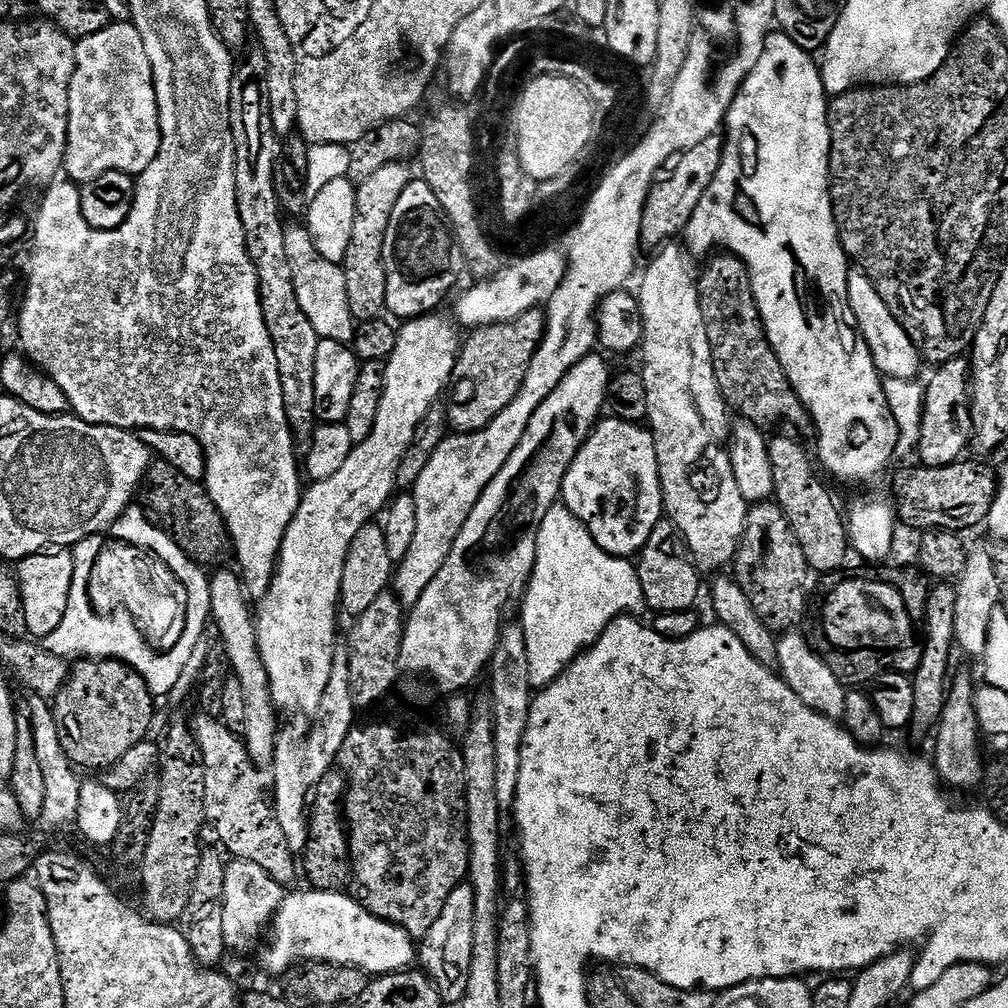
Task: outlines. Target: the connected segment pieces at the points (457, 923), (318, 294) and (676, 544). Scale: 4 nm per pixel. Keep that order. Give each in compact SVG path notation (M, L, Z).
M471 883L457 886L442 906L442 914L422 938L418 948L418 964L425 976L440 989L445 997L463 997L470 982L472 947L474 946L474 890Z
M289 227L285 231L284 237L286 238L286 258L289 259L290 274L293 275L298 304L310 319L316 335L320 339L351 343L356 324L349 310L343 267L331 263L317 253L317 248L314 246L313 239L310 238L307 227Z
M662 520L652 531L646 546L639 553L637 572L645 607L654 610L653 613L680 613L696 606L700 592L699 571L673 522Z

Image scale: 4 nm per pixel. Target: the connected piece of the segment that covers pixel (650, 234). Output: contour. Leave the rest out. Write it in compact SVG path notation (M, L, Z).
M719 135L706 138L698 146L675 158L674 163L667 169L668 177L656 180L645 202L644 217L641 222L640 238L645 249L646 247L652 248L651 250L659 249L665 242L683 233L702 194L706 194L710 182L718 174L718 166L723 156L724 140Z

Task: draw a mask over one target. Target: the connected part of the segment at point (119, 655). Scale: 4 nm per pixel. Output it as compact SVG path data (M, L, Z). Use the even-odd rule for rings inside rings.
M187 558L177 559L174 564L174 571L178 578L178 586L190 596L190 622L192 622L192 632L184 634L178 650L174 652L164 652L164 656L170 658L156 658L148 646L152 644L156 648L156 636L150 632L148 624L144 622L142 614L146 614L146 581L144 580L144 612L140 604L140 586L143 580L134 580L134 574L126 568L128 572L128 588L116 588L116 604L114 604L114 620L100 620L92 616L86 610L74 608L74 612L66 612L58 630L54 634L43 637L42 647L54 655L65 658L87 658L89 660L121 660L123 664L128 664L146 682L146 686L152 691L153 697L165 698L177 685L178 678L182 675L187 662L190 660L194 648L200 639L205 635L204 627L209 627L212 607L210 606L210 590L208 582L209 573L194 560Z

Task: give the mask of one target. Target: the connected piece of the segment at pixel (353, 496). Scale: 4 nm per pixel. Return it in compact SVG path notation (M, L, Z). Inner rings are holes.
M425 314L399 325L391 355L384 364L384 393L378 406L374 430L370 430L367 438L353 447L338 473L325 480L315 481L311 485L313 488L301 495L298 510L280 547L276 575L272 577L267 595L259 601L260 609L255 609L256 645L260 651L260 661L269 676L272 701L281 713L315 713L320 699L329 691L328 683L332 680L332 647L336 644L336 612L338 616L342 570L346 566L350 542L354 542L354 538L358 538L358 530L373 523L377 519L376 515L380 511L383 513L386 505L393 499L396 475L399 474L400 463L416 436L416 427L427 418L436 399L443 392L445 395L452 372L456 369L456 358L462 347L461 337L456 337L457 325L449 317L448 321L444 316L434 315Z

